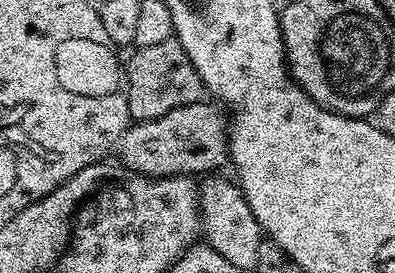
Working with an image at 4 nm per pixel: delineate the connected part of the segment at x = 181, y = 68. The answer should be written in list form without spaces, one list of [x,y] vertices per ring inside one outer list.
[[[175,36],[162,43],[153,43],[151,47],[136,49],[133,54],[133,57],[126,61],[128,116],[133,122],[157,121],[162,115],[166,115],[178,107],[186,107],[205,96],[202,79],[198,75],[198,71],[194,71],[194,63],[190,63],[190,55],[186,55],[182,43],[177,41]]]

